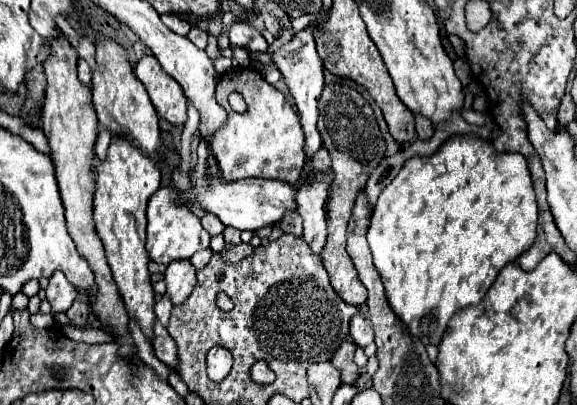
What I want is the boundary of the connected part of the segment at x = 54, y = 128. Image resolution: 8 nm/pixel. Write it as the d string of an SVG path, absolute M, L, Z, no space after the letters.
M58 34L56 38L50 38L52 54L44 62L44 74L48 80L46 86L46 98L44 98L44 108L42 108L42 130L50 142L52 148L52 162L56 168L56 180L60 186L62 202L66 208L66 222L68 222L68 232L78 248L78 252L88 260L92 266L92 272L96 276L96 286L98 294L90 296L92 310L98 314L98 318L104 324L110 324L110 328L116 334L116 342L120 344L120 354L126 358L136 358L136 350L132 346L132 338L128 334L128 312L122 304L122 298L118 296L116 282L112 278L110 266L104 256L104 246L96 234L94 220L92 220L92 194L94 194L94 172L92 172L92 156L94 156L94 142L98 134L98 120L94 114L92 106L92 96L90 88L86 88L78 76L76 76L76 62L78 54L66 40L66 36Z

